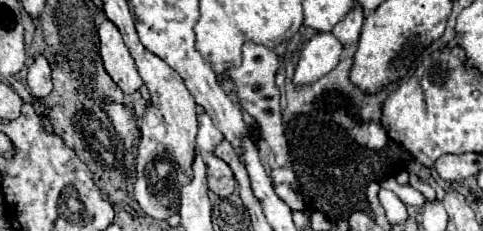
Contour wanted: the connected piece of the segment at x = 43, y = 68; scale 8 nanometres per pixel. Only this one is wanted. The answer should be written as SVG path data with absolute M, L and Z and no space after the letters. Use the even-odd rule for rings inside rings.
M38 56L28 68L28 86L36 100L42 100L52 92L52 70L44 56Z

